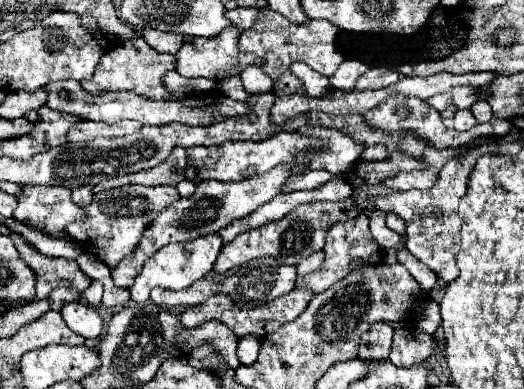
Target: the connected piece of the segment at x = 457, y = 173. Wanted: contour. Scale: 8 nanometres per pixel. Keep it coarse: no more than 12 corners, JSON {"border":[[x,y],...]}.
{"border":[[485,146],[443,166],[429,190],[369,196],[407,224],[407,250],[457,276],[457,204]]}

